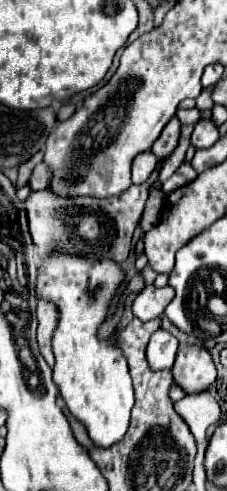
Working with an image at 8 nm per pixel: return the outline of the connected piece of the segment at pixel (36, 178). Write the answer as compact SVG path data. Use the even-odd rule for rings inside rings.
M40 162L40 164L34 168L28 186L30 186L32 192L36 192L36 190L44 190L46 184L48 184L48 168L46 168L44 162Z

